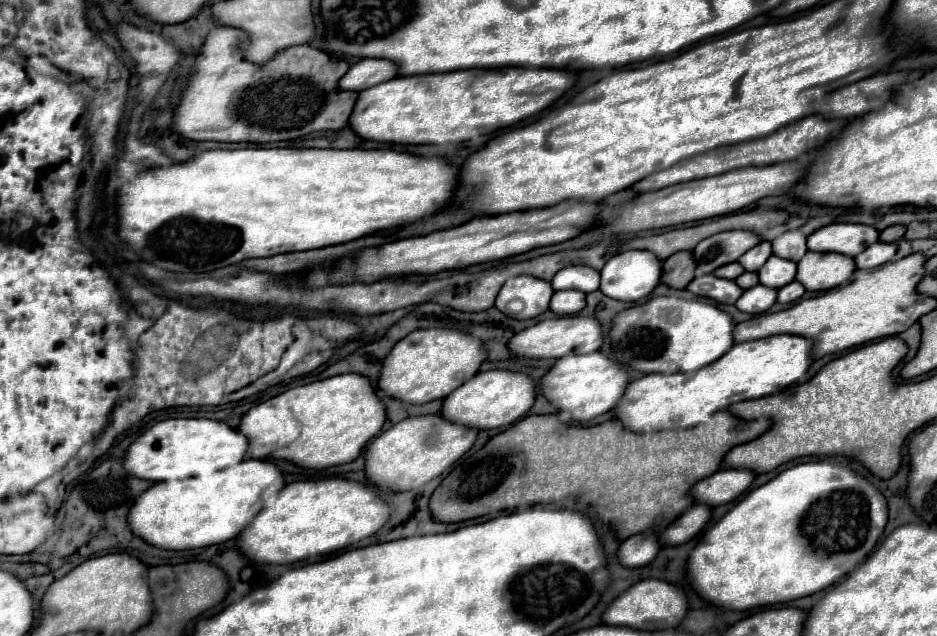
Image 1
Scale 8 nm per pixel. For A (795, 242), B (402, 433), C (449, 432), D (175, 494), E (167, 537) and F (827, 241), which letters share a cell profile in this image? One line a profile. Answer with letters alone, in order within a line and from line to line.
A
B C
D E
F

